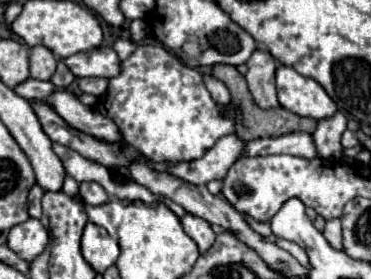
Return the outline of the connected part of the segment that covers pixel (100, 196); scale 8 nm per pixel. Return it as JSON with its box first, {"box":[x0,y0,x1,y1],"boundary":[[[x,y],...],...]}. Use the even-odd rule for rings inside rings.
{"box":[79,182,107,206],"boundary":[[[81,182],[79,194],[85,200],[85,204],[91,204],[91,206],[99,206],[99,204],[107,202],[107,192],[97,182]]]}

